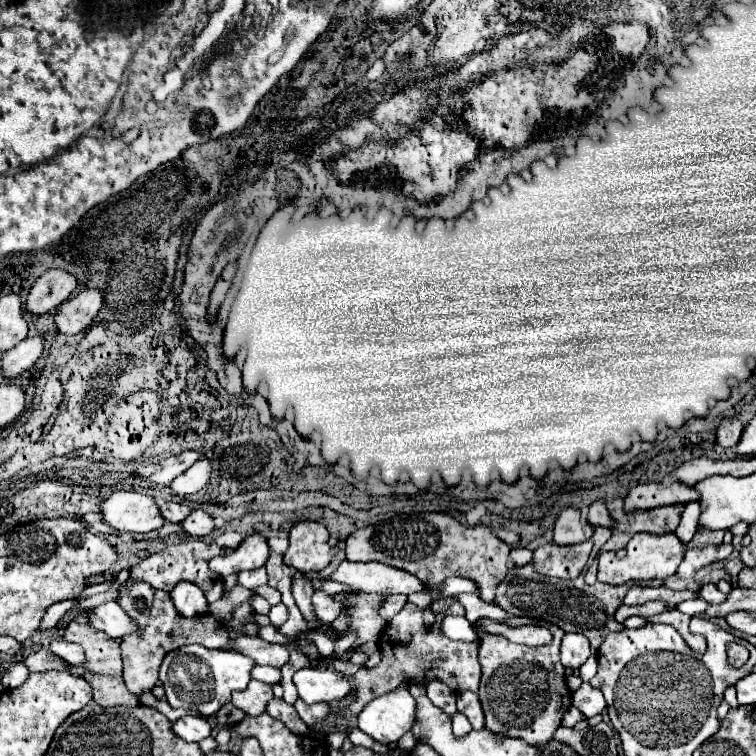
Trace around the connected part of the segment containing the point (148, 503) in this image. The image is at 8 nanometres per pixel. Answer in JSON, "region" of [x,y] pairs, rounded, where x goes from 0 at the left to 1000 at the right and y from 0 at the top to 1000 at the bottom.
{"region":[[[151,649],[132,665],[135,689],[153,702],[196,705],[217,694],[201,657],[183,649]]]}

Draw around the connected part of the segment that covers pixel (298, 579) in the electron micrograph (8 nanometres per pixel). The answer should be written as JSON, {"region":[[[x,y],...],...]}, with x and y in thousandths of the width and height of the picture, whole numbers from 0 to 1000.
{"region":[[[386,753],[386,787],[389,787],[389,792],[392,792],[392,800],[394,800],[397,811],[399,811],[402,819],[407,821],[407,829],[410,829],[410,832],[418,832],[418,829],[421,829],[421,821],[418,821],[418,816],[415,816],[415,811],[413,811],[413,798],[410,798],[413,784],[415,784],[413,769],[410,769],[402,758]]]}

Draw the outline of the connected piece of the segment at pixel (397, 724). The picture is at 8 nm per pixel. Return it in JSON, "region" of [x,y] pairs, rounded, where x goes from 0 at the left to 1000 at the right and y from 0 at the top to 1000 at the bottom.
{"region":[[[529,909],[521,917],[497,922],[474,946],[474,964],[505,985],[524,985],[542,967],[550,946],[550,927],[540,911]]]}

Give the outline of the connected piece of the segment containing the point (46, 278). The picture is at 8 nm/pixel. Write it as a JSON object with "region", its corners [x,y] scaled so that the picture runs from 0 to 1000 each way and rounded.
{"region":[[[63,356],[56,366],[48,369],[37,388],[34,409],[42,417],[58,417],[63,411],[74,411],[79,401],[90,396],[90,390],[101,382],[103,372],[98,364],[82,356]]]}

